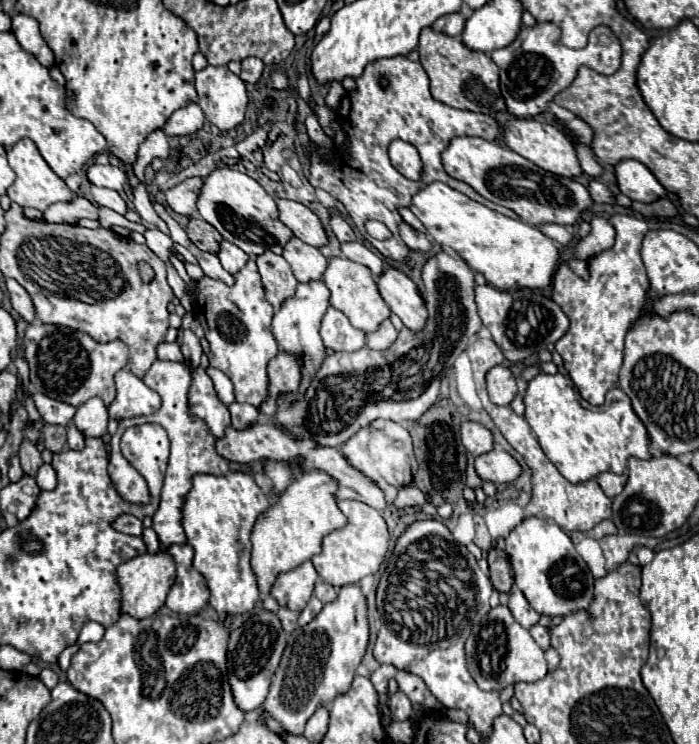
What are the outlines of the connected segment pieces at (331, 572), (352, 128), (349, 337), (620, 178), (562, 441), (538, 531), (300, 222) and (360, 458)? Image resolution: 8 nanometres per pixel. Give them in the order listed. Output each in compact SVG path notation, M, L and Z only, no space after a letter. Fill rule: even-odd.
M348 499L348 501L338 501L338 507L348 517L348 523L346 527L328 533L322 539L322 551L320 555L312 557L312 565L326 583L340 589L350 583L360 583L362 577L372 575L380 569L384 555L388 551L390 533L388 533L386 521L382 519L380 511L372 509L370 505Z
M390 57L390 59L380 59L378 63L368 63L364 73L356 79L356 89L346 93L336 109L336 119L346 133L348 147L346 149L334 149L330 155L322 155L316 151L312 145L310 153L310 185L314 189L324 189L328 191L334 199L344 203L348 209L354 225L358 231L370 241L384 257L402 261L408 255L406 243L400 239L398 225L402 223L402 215L398 213L402 207L410 205L410 199L416 191L426 187L426 183L432 181L444 181L452 185L454 189L460 189L462 193L470 195L474 201L484 203L486 207L500 211L506 217L516 219L518 215L506 207L500 207L496 203L490 203L484 199L480 193L474 195L474 189L462 181L452 181L452 177L444 171L440 153L450 145L454 137L460 135L474 135L482 137L488 141L498 139L498 123L494 117L482 115L482 113L472 113L472 111L460 111L454 107L448 107L436 99L432 99L428 91L428 75L422 69L418 61L410 61L408 57ZM386 75L390 79L390 87L382 89L378 83L378 77ZM394 139L402 139L406 143L412 143L422 159L422 177L420 181L410 181L402 173L398 173L390 159L388 159L388 145ZM368 219L376 219L384 223L390 231L392 237L386 241L378 241L370 237L364 229L364 223Z
M328 307L328 313L322 319L320 337L324 347L334 351L358 351L366 345L366 335L352 327L348 317L334 307Z
M626 159L616 165L616 181L620 191L632 201L652 203L660 197L666 197L666 189L658 183L650 169L634 159Z
M540 373L528 383L528 389L524 393L526 421L538 435L546 457L570 483L588 481L604 471L622 475L628 457L652 457L648 451L650 435L646 431L646 425L634 413L628 395L620 389L616 389L616 393L610 391L606 403L612 403L608 411L592 411L582 407L572 379L562 373Z
M540 517L524 519L506 537L506 553L514 569L515 585L540 615L566 617L576 611L588 611L594 599L594 577L572 539L556 523Z
M278 199L276 203L278 203L282 223L286 223L298 239L302 239L312 247L322 247L328 243L326 231L318 215L314 215L306 205L290 199Z
M376 419L370 425L362 427L362 431L358 431L358 435L354 435L354 439L350 439L348 443L342 445L342 455L346 457L346 461L352 467L356 467L366 477L370 477L374 483L378 483L378 487L382 487L388 503L392 503L396 499L396 493L402 485L412 483L414 471L418 467L416 459L414 459L412 437L410 437L408 429L402 427L400 423L386 421L386 419Z

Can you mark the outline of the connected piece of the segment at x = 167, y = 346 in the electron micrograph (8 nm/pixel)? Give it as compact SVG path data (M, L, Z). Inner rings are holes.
M162 343L162 345L158 347L158 359L184 363L184 357L182 357L182 351L180 351L178 343Z

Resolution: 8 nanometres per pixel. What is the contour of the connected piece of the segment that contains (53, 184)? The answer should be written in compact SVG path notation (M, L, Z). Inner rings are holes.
M20 139L10 151L8 151L8 165L14 169L16 173L16 181L14 185L8 189L8 197L18 203L20 207L34 207L38 211L46 211L48 205L58 203L58 201L72 201L74 193L68 189L68 185L64 183L64 179L60 179L50 167L48 163L42 159L42 155L38 153L36 145L30 139Z

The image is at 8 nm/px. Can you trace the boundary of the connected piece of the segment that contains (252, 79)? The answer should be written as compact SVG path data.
M246 57L242 61L240 79L246 81L246 83L256 83L260 79L260 75L262 75L262 69L264 69L262 59L258 59L258 57Z

